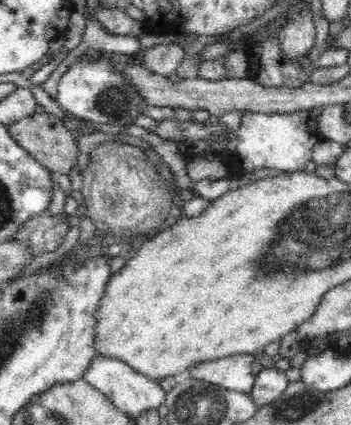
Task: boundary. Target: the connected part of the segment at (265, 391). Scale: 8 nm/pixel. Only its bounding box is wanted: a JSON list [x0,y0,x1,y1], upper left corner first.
[250,368,288,408]

